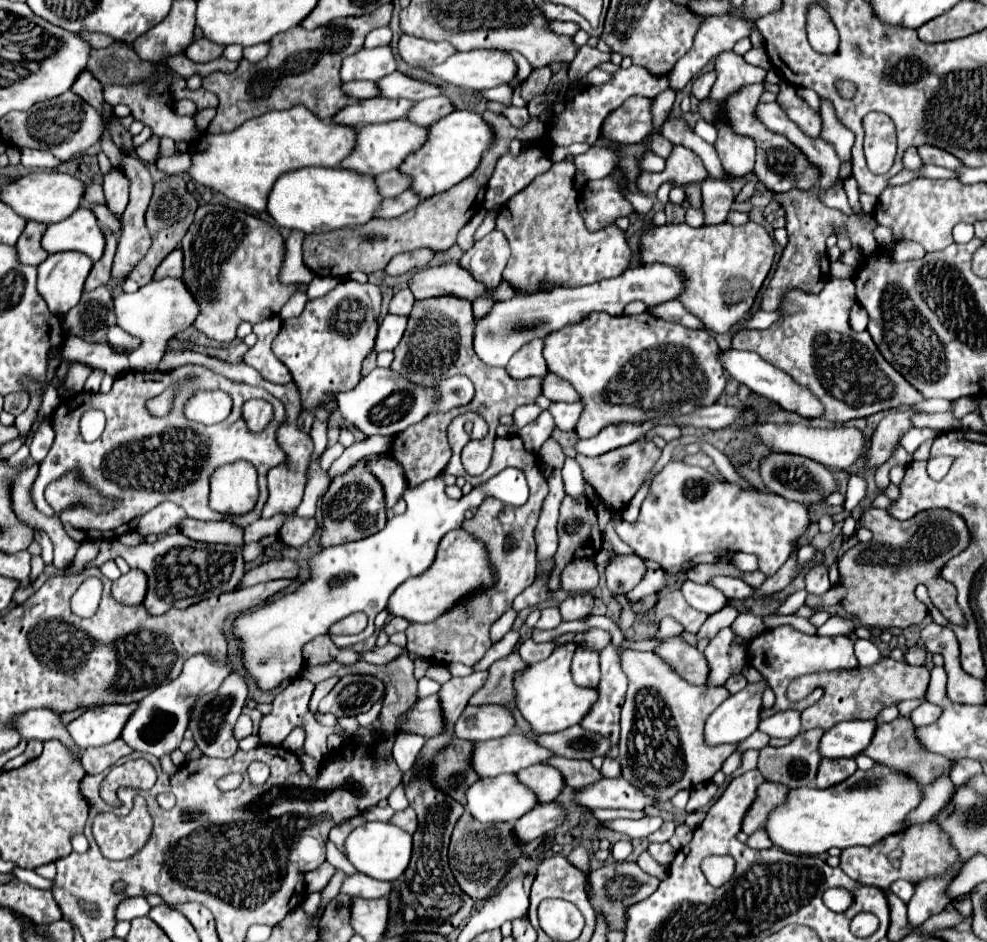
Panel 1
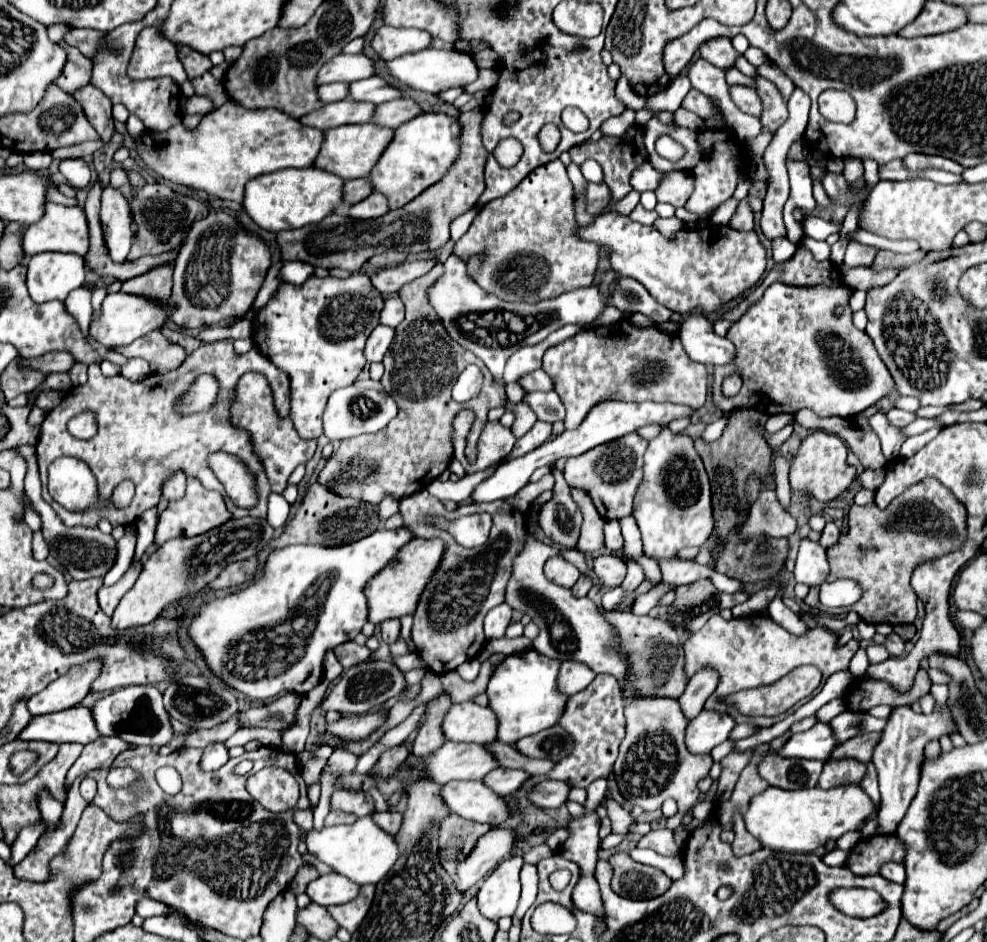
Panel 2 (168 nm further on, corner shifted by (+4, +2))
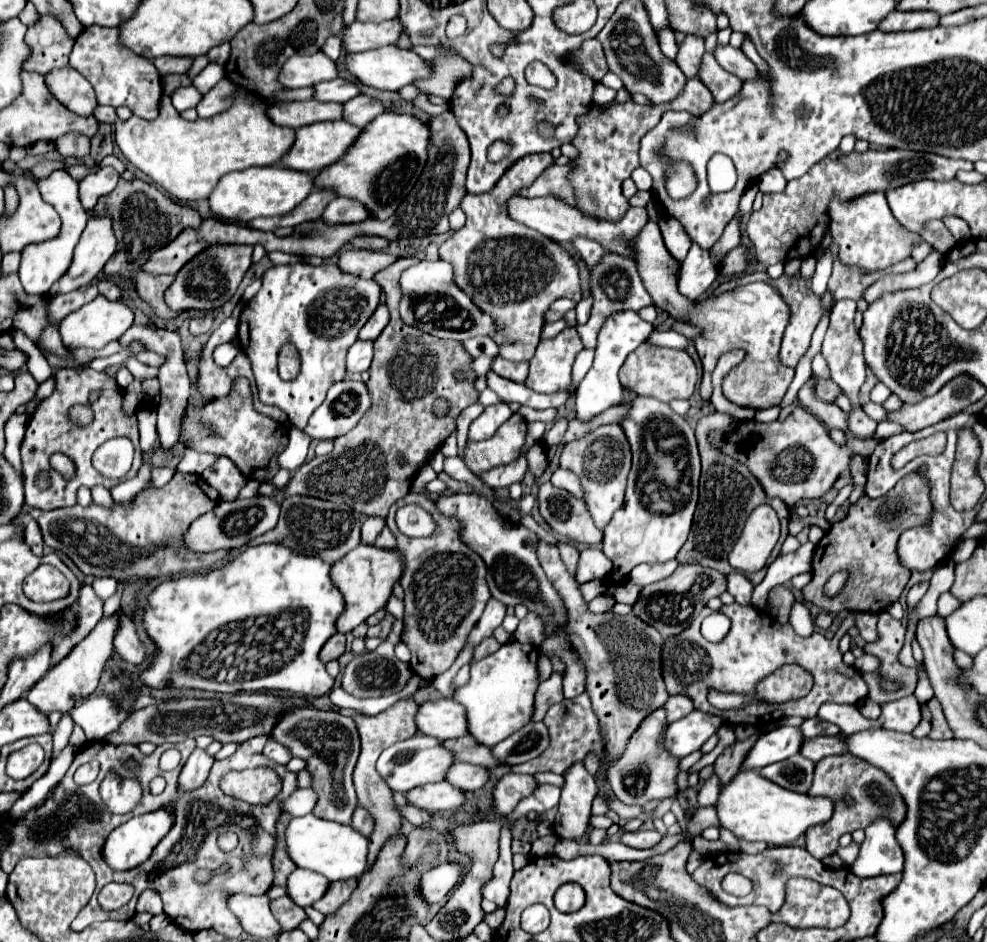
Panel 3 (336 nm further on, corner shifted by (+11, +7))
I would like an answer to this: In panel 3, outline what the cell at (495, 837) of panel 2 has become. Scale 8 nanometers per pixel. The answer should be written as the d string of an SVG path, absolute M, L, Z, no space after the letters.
M442 863L420 877L420 897L428 901L428 905L434 905L442 901L458 883L458 875L462 873L462 867L458 863Z

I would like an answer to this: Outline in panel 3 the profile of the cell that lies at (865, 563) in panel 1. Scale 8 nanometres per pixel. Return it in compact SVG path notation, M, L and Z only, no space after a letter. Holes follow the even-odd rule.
M908 475L898 481L894 489L878 499L868 499L862 495L856 505L850 507L842 521L836 521L832 529L824 535L816 547L816 561L812 565L812 581L802 589L804 599L818 605L826 613L840 611L870 611L882 613L890 603L898 601L902 589L906 587L910 573L900 565L896 557L896 541L902 531L924 525L930 519L930 491L922 475ZM846 571L848 581L836 597L824 595L824 585L830 575Z

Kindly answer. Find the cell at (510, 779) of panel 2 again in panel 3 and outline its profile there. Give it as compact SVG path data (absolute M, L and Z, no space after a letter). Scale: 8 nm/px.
M454 763L452 769L446 773L446 781L450 785L456 785L456 789L464 791L476 791L480 789L488 779L488 773L484 767L468 765L468 763Z

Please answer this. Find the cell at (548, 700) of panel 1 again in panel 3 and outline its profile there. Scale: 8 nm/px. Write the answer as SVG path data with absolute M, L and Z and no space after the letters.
M508 641L496 653L470 663L470 679L466 685L456 689L454 701L466 709L468 733L480 745L494 747L532 719L534 693L538 687L536 661L538 651L534 645Z

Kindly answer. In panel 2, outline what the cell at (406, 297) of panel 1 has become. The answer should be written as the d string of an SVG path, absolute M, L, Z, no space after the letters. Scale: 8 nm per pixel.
M395 294L395 296L391 296L391 298L385 300L385 306L381 310L381 324L395 328L401 320L403 320L403 302Z

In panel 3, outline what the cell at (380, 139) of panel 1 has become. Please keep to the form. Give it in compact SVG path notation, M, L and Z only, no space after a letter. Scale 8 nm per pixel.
M344 119L328 121L328 123L316 123L316 125L304 125L296 131L296 139L292 143L292 149L288 149L286 155L282 157L282 165L288 169L300 169L306 173L316 173L316 171L332 165L334 161L338 161L348 151L348 147L356 141L360 131L362 129L348 125Z

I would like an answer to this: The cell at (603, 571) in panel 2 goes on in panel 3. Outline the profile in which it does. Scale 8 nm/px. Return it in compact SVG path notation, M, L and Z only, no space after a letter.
M588 547L588 549L580 551L574 579L579 584L592 581L592 579L606 579L610 571L612 571L612 561L608 561L608 557L602 553L602 549Z

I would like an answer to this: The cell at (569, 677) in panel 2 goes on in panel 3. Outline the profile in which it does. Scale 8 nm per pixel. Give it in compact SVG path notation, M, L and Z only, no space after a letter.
M552 673L550 679L546 679L538 685L538 691L536 691L536 697L534 697L532 719L542 721L546 711L550 709L550 705L560 703L562 699L564 699L564 695L562 695L562 677L558 673Z

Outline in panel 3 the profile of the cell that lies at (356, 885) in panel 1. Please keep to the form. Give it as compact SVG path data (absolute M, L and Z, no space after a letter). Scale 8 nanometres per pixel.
M296 869L286 883L286 895L300 907L308 907L316 903L328 889L328 879L320 877L320 873Z

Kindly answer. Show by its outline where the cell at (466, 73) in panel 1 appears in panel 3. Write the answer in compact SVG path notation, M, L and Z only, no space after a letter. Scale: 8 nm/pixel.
M384 45L380 49L368 49L364 53L348 53L346 55L346 69L362 85L374 87L380 91L398 91L400 87L412 83L414 79L426 77L430 73L424 59L420 59L416 53L412 53L408 49L400 49L396 45Z

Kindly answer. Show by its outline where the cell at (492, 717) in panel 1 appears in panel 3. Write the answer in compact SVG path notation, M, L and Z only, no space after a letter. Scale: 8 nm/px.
M430 699L418 705L416 727L422 735L436 739L454 739L468 733L464 709L454 699Z

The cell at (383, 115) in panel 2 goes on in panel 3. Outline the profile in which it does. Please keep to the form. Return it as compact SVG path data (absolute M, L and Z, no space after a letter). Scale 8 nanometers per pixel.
M358 95L352 97L350 101L346 101L344 105L344 121L356 125L356 127L364 127L368 121L372 121L376 115L384 113L386 109L382 107L380 101L368 97L368 95Z

